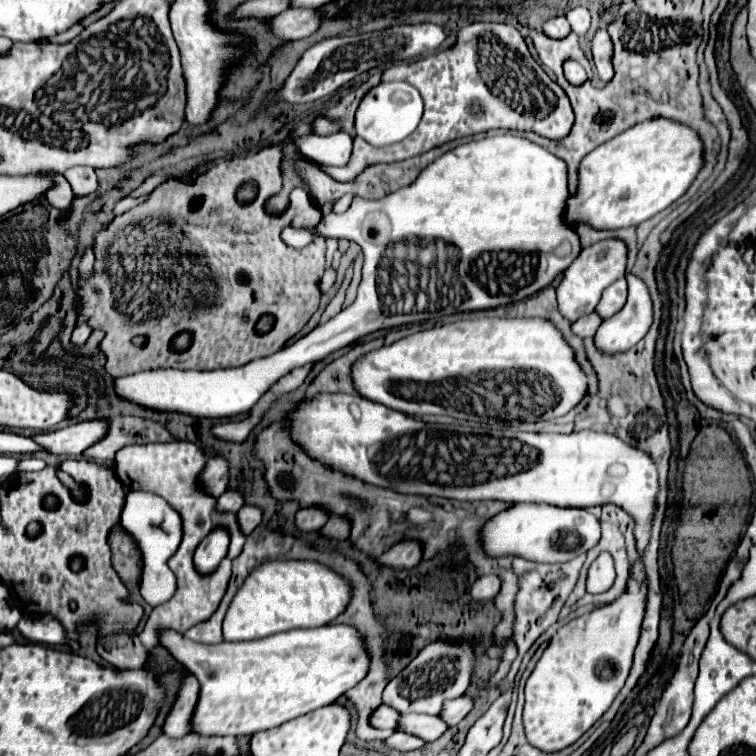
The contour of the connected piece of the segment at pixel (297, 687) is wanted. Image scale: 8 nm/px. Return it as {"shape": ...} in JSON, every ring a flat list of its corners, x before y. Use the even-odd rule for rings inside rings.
{"shape":[[328,624,322,628,298,628,252,642,198,644,176,630,160,630,160,644,182,662,200,682,200,698,194,710,192,726,202,736,252,736,260,730,276,728,292,718,304,716,316,708,334,704,344,692,354,688,370,668,366,636,354,626]]}

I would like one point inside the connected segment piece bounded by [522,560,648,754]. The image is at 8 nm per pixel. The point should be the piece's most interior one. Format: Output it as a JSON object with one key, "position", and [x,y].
{"position":[587,662]}

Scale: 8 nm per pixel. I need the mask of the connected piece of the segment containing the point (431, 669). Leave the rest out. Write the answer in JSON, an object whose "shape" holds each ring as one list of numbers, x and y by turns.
{"shape":[[476,636,470,638,438,638,436,642,428,644,418,652,418,656,400,672,396,674,384,694,382,700,384,704,392,706,400,714,408,712,422,712,422,714,432,714,440,716,444,702,452,698,460,698,466,694,472,676,474,676,474,666,476,666,476,644,480,640]]}

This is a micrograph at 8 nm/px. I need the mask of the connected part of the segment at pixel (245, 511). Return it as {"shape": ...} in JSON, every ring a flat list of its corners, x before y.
{"shape":[[244,504,238,510,238,520,240,520,240,528,244,534,250,534,262,520,262,508,254,506,254,504]]}

